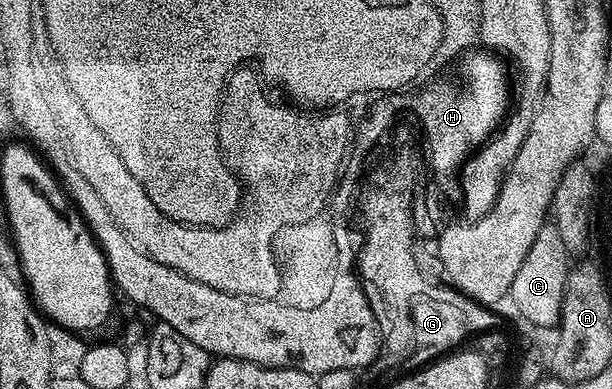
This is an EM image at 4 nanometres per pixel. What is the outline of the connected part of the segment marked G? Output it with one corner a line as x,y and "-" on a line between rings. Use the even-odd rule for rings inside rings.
398,129
398,133
394,133
394,141
390,141
390,157
382,157
382,161
378,161
378,169
374,169
374,173
370,173
370,185
366,185
366,198
368,198
366,214
361,218
366,225
366,242
363,245
361,242
362,254
358,257
358,265
356,264
357,272
366,284
366,297
370,300
370,306
374,308
374,314
380,319
385,318
385,324
387,321
391,325
390,330
387,332
385,330
385,338
395,341
407,339
406,347
404,345
404,365
407,365
407,370
410,371
417,370
419,367
457,350
461,346
458,344
465,337
473,338
485,330
493,330
496,325
493,308
471,301
466,294
459,293
449,284
429,282
421,279
418,273
415,273
414,262
410,260
409,254
409,212
414,208
410,203
410,181
414,177
414,165
418,165
418,153
414,153
414,145
410,145
410,137
406,137
406,133
402,133
402,129
-
400,287
410,287
411,289
411,291
404,292
401,299

